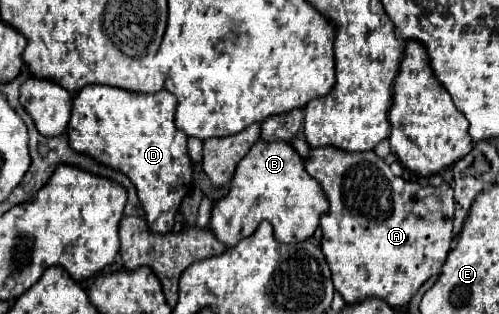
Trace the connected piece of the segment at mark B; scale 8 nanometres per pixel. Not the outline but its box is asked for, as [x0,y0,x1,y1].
[211,142,329,246]

